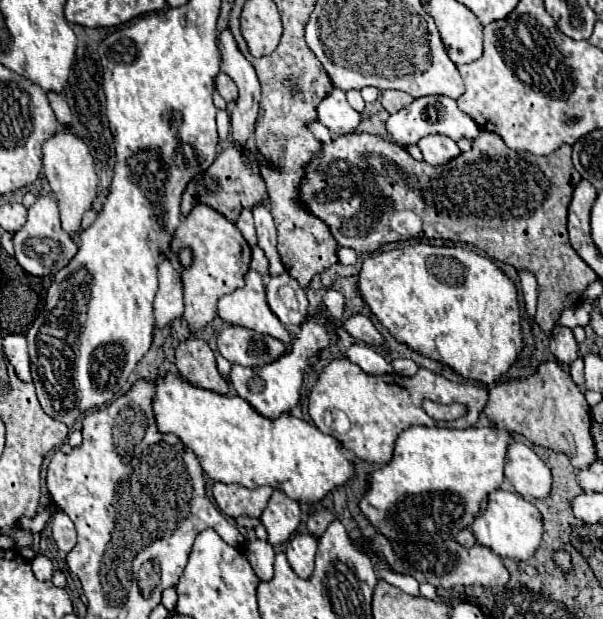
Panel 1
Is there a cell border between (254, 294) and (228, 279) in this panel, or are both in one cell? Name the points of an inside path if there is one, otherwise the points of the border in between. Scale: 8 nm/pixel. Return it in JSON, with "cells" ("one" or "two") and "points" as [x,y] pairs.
{"cells":"two","points":[[217,315],[217,301],[222,296],[232,293],[234,292],[234,290],[243,288],[243,285],[246,285],[246,274],[249,272],[250,269]]}

